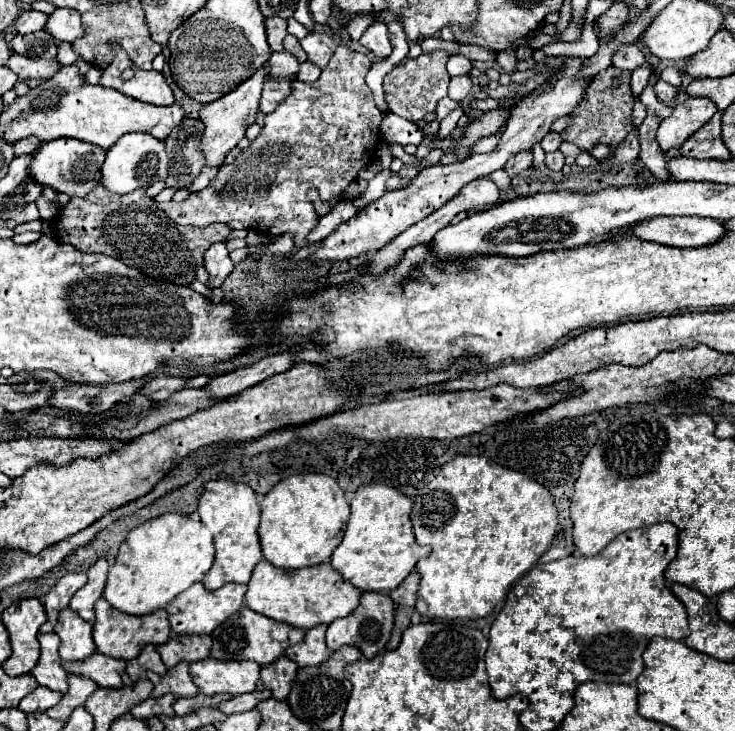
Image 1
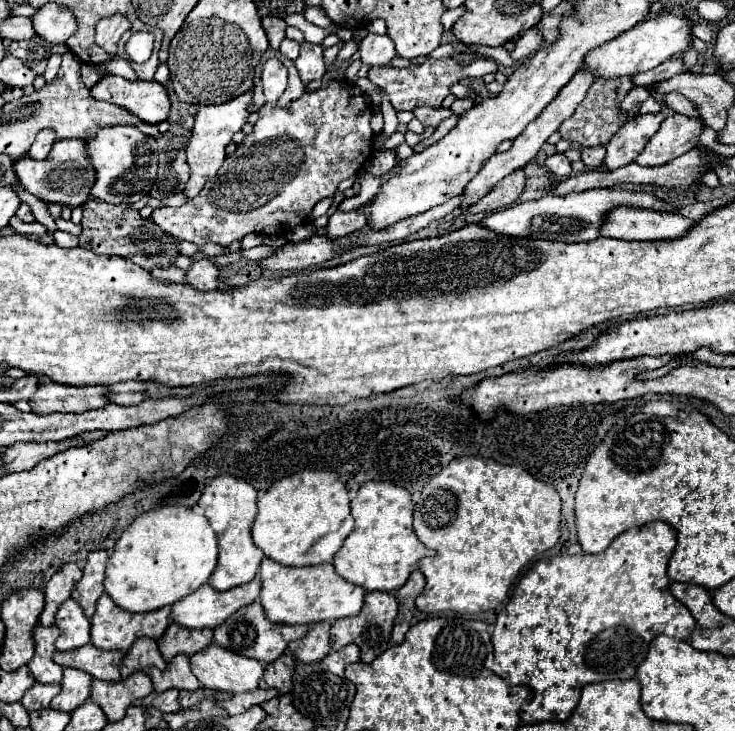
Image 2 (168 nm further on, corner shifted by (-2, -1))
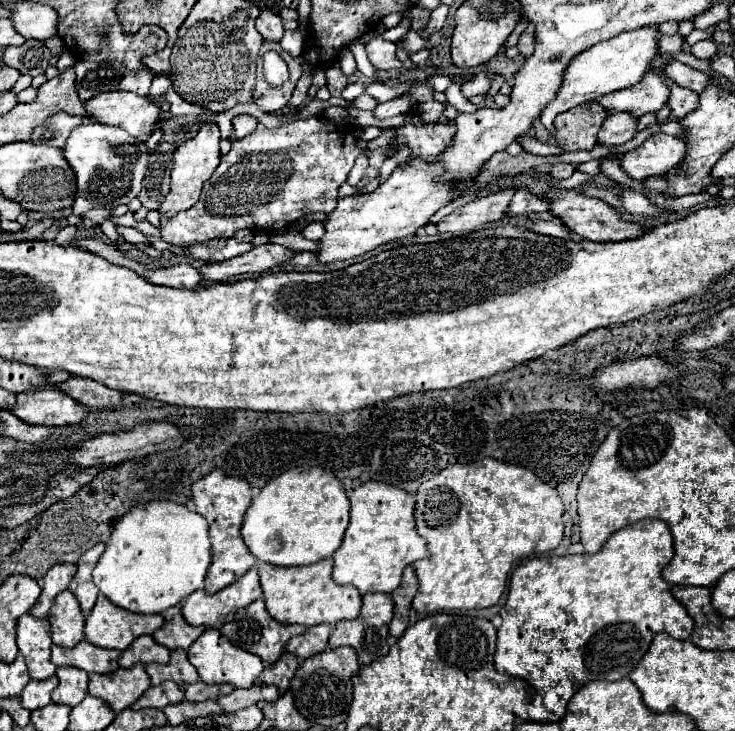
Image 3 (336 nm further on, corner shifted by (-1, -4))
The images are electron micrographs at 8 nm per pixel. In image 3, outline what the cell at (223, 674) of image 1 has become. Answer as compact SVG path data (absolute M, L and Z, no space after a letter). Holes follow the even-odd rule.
M206 630L188 650L188 658L200 674L200 680L206 684L232 684L234 688L252 688L254 680L264 670L262 660L246 650L230 644L218 630Z

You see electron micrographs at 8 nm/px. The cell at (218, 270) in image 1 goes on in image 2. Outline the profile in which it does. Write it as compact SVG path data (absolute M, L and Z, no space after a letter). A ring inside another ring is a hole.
M207 259L193 261L185 271L185 283L199 291L217 289L217 281L219 281L219 269Z

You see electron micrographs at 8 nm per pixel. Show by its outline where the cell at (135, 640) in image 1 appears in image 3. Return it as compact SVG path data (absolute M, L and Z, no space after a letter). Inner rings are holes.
M98 596L92 612L86 618L86 640L98 648L126 650L132 640L152 634L162 628L160 614L134 614L114 606L106 596Z

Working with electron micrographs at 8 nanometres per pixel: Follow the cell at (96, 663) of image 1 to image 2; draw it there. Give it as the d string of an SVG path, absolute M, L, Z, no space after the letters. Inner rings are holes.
M89 643L81 649L73 649L73 651L63 651L63 653L57 651L53 655L53 661L59 663L61 667L81 669L95 679L117 681L117 679L121 679L119 665L123 661L123 655L125 653L121 653L121 651L101 651Z

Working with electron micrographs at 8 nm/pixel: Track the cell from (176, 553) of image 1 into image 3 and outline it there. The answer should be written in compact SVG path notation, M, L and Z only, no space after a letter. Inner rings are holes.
M150 502L132 508L118 520L110 536L110 542L106 544L106 550L100 556L92 576L98 590L112 604L128 612L162 614L164 610L182 604L192 592L204 588L204 578L208 574L210 562L212 562L212 546L208 536L208 522L197 512L192 512L176 502Z

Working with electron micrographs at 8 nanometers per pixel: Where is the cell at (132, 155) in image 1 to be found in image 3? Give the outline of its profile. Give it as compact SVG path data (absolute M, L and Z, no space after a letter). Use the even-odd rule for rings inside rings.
M80 124L70 132L70 138L64 146L64 156L76 172L78 192L72 206L76 216L84 216L92 208L116 208L138 198L144 174L150 166L150 150L144 142L138 142L134 136L116 126L106 124Z

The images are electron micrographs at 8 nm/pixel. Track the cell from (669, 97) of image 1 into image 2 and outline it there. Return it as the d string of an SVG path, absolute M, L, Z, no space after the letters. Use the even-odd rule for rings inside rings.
M671 93L669 97L665 97L665 103L667 103L667 107L669 109L673 109L675 113L681 113L681 115L685 115L685 117L699 117L699 111L697 111L697 107L687 99L687 97L683 97L681 93Z

